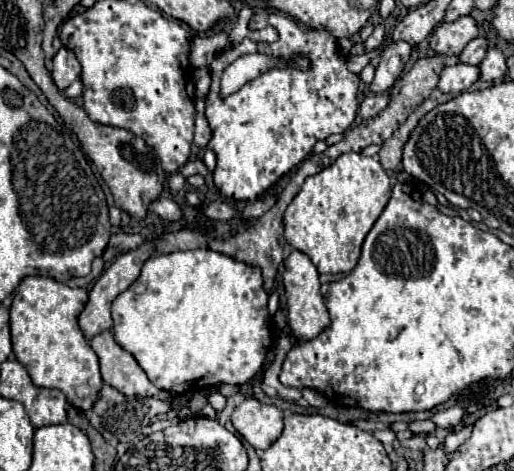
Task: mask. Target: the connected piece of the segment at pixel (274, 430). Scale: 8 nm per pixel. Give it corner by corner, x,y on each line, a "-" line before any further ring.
248,397
234,409
232,425
254,449
268,449
282,433
282,409

